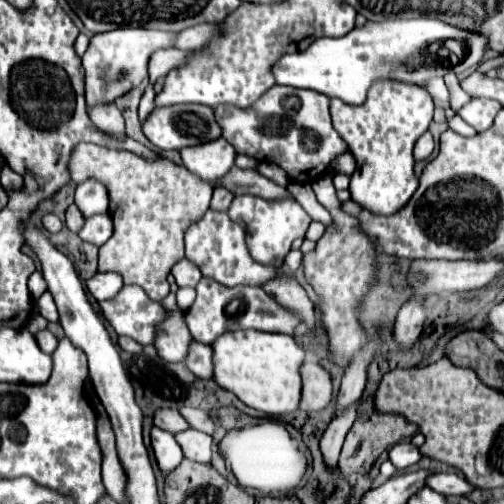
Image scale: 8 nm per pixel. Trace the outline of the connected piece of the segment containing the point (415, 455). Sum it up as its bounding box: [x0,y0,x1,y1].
[389,442,421,470]

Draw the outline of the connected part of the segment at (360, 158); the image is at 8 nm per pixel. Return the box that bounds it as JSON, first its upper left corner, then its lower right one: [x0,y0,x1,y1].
[331,78,433,216]

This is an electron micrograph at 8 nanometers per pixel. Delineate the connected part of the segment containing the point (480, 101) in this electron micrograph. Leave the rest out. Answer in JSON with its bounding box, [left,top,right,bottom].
[459,98,501,132]

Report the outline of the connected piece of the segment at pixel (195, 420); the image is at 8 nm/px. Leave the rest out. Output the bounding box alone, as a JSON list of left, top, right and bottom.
[179,408,215,436]

